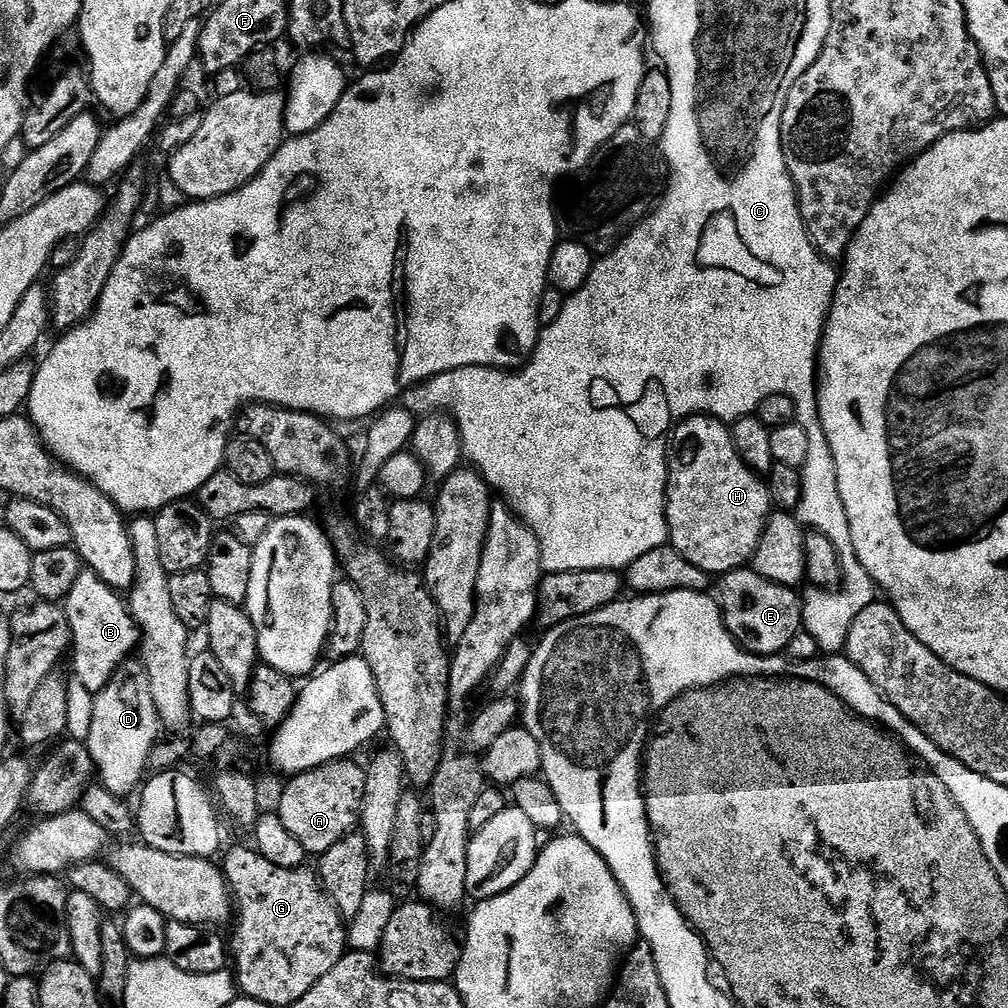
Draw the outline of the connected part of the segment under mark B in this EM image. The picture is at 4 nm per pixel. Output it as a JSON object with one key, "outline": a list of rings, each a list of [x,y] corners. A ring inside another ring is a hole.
{"outline":[[[80,575],[78,582],[66,597],[66,605],[68,604],[68,614],[72,618],[70,626],[73,630],[70,660],[76,663],[77,678],[92,691],[92,694],[96,694],[113,679],[117,669],[127,661],[124,659],[131,652],[137,651],[142,632],[125,597],[105,584],[103,579],[96,577],[95,580],[88,575]]]}

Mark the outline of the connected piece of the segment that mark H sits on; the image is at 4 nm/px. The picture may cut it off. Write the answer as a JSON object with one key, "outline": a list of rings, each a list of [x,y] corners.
{"outline":[[[709,414],[687,417],[682,427],[688,435],[688,445],[680,456],[680,469],[674,472],[674,504],[680,507],[680,520],[692,527],[696,535],[696,548],[704,556],[712,559],[716,568],[735,570],[749,563],[756,555],[758,546],[768,529],[768,521],[774,512],[772,489],[764,485],[761,477],[748,462],[744,461],[736,449],[733,429]]]}

